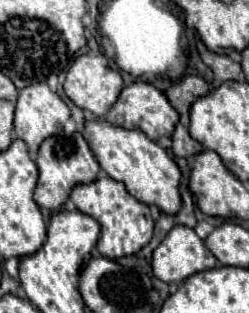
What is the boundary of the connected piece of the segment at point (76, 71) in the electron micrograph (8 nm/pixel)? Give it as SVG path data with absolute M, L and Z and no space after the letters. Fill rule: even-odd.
M80 55L66 73L64 93L96 117L104 117L122 91L122 77L100 55Z

